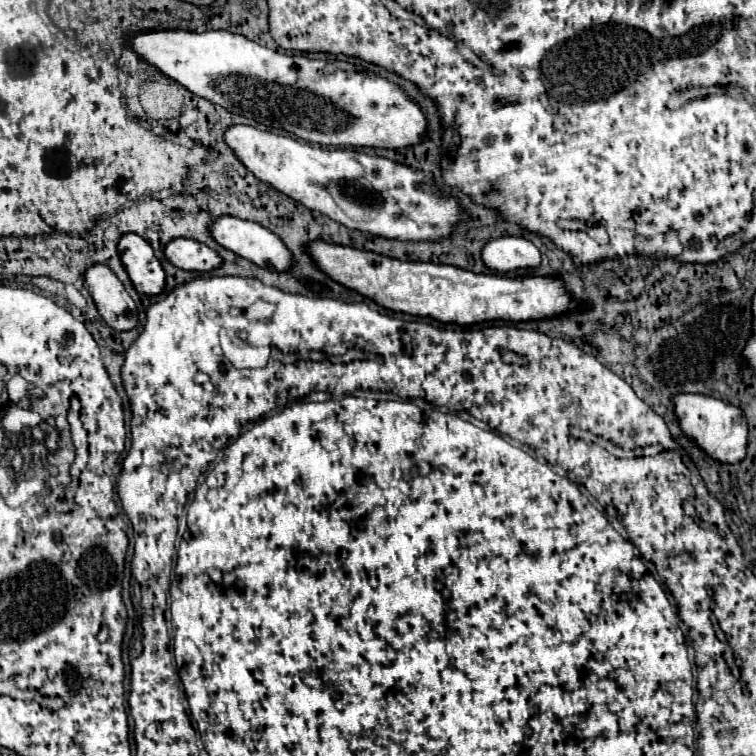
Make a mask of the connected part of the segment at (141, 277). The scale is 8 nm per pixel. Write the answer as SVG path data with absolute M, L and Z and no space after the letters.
M126 233L122 235L120 243L118 243L118 253L120 253L120 261L134 285L134 289L138 293L144 293L144 295L158 295L162 289L164 289L164 269L160 265L160 261L154 257L154 251L152 247L136 233Z

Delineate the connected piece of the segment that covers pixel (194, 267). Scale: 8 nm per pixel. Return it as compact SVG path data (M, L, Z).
M172 239L164 247L164 255L172 265L186 271L212 271L222 263L210 247L194 239Z

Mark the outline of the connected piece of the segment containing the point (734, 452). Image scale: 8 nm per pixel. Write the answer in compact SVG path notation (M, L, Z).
M674 395L674 415L678 417L682 433L698 445L708 457L720 463L740 463L746 455L748 425L738 407L722 403L720 399L706 395Z

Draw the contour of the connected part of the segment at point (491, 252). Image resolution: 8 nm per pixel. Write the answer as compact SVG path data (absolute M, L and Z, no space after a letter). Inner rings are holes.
M500 237L484 247L482 261L496 273L536 269L540 265L540 251L524 237Z

